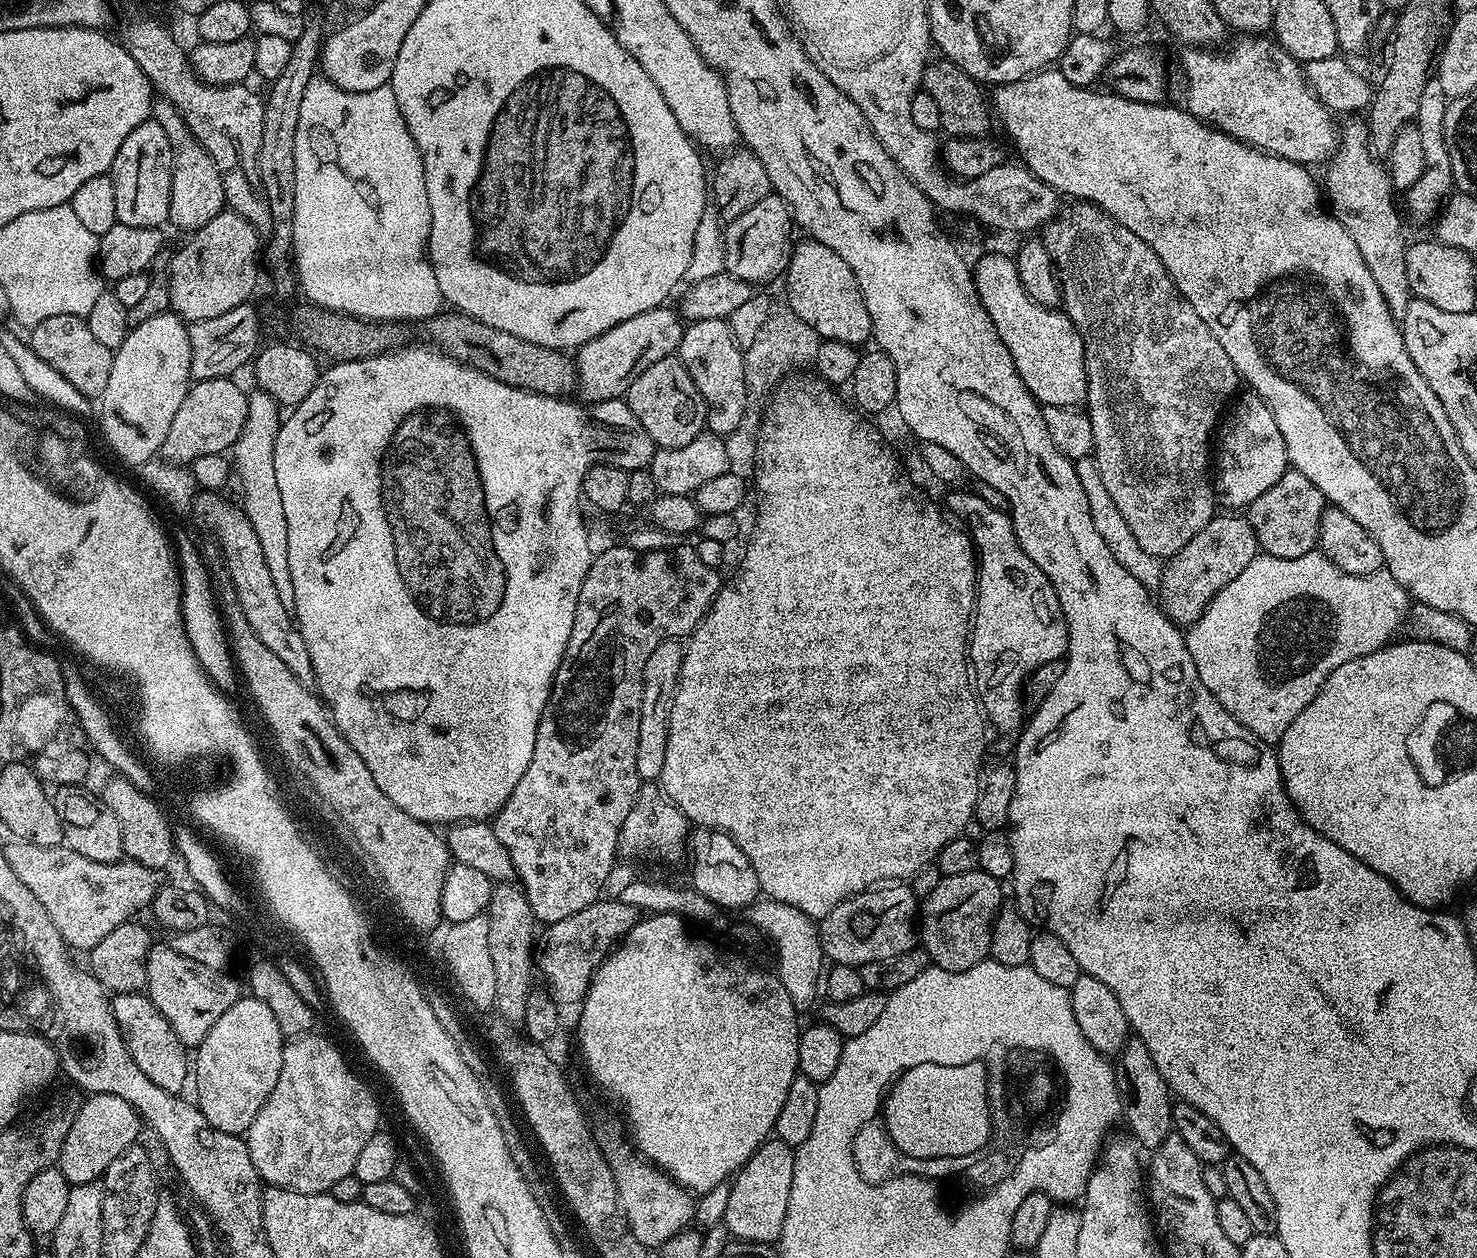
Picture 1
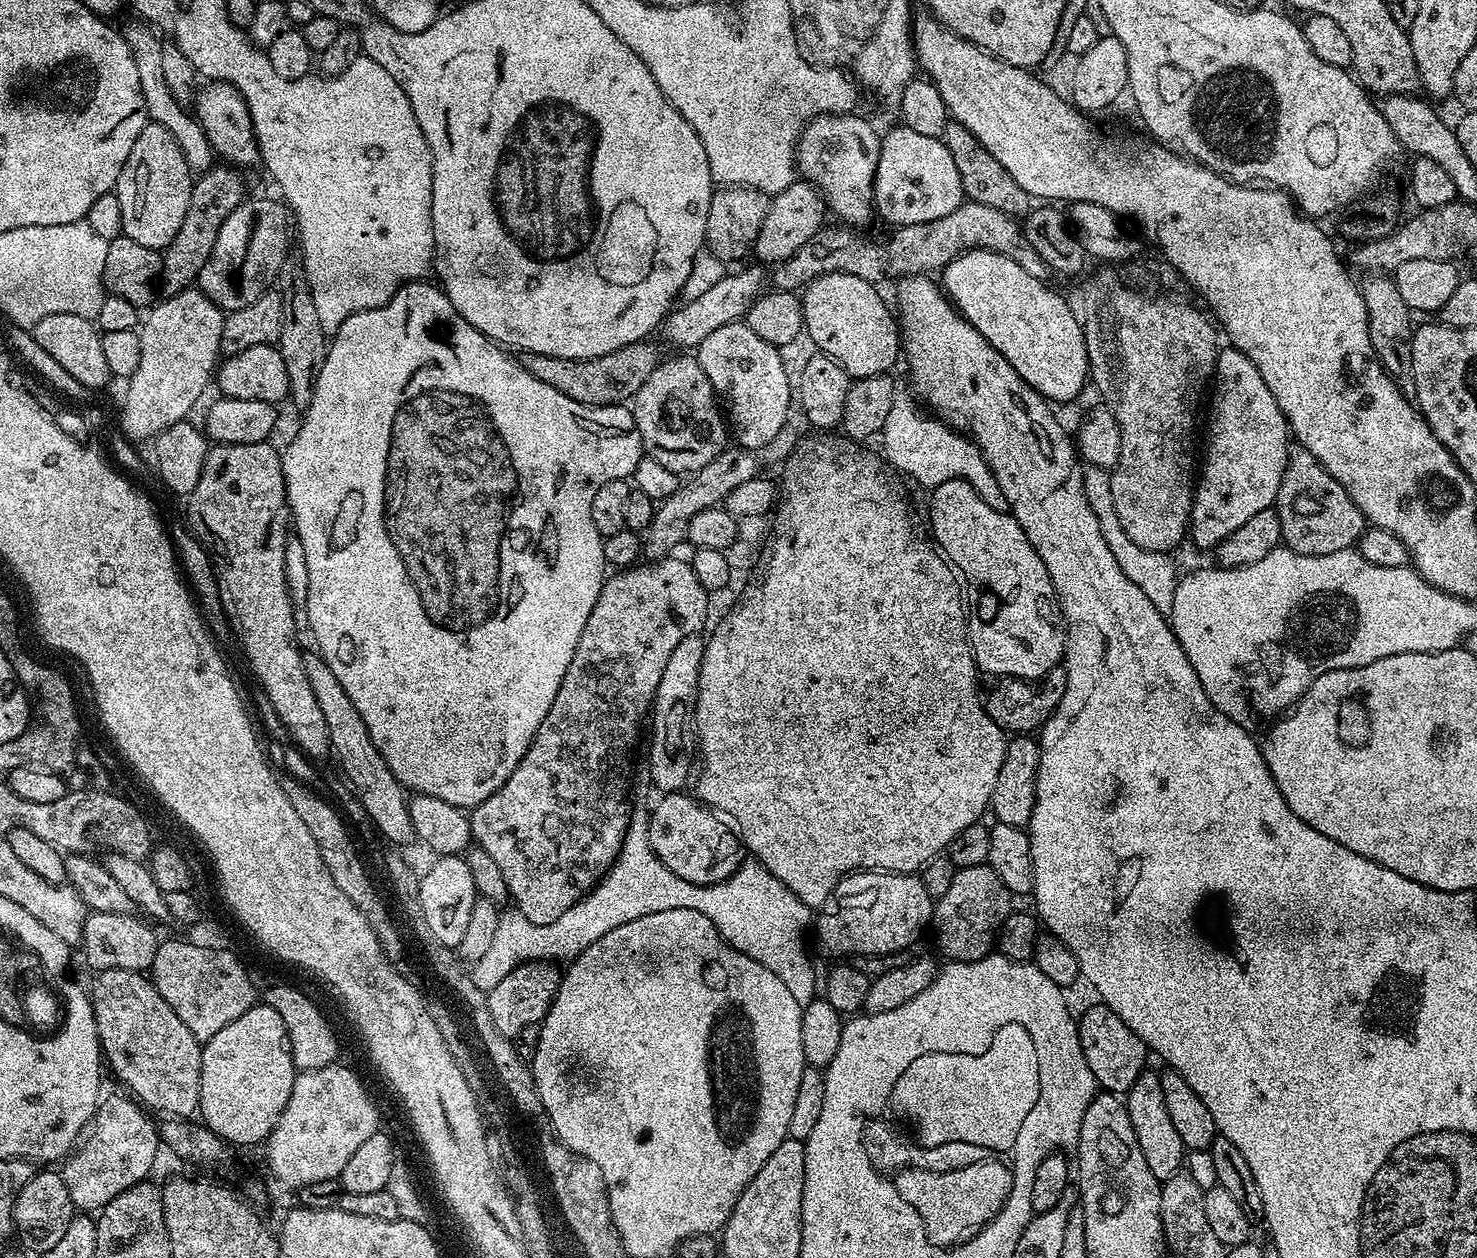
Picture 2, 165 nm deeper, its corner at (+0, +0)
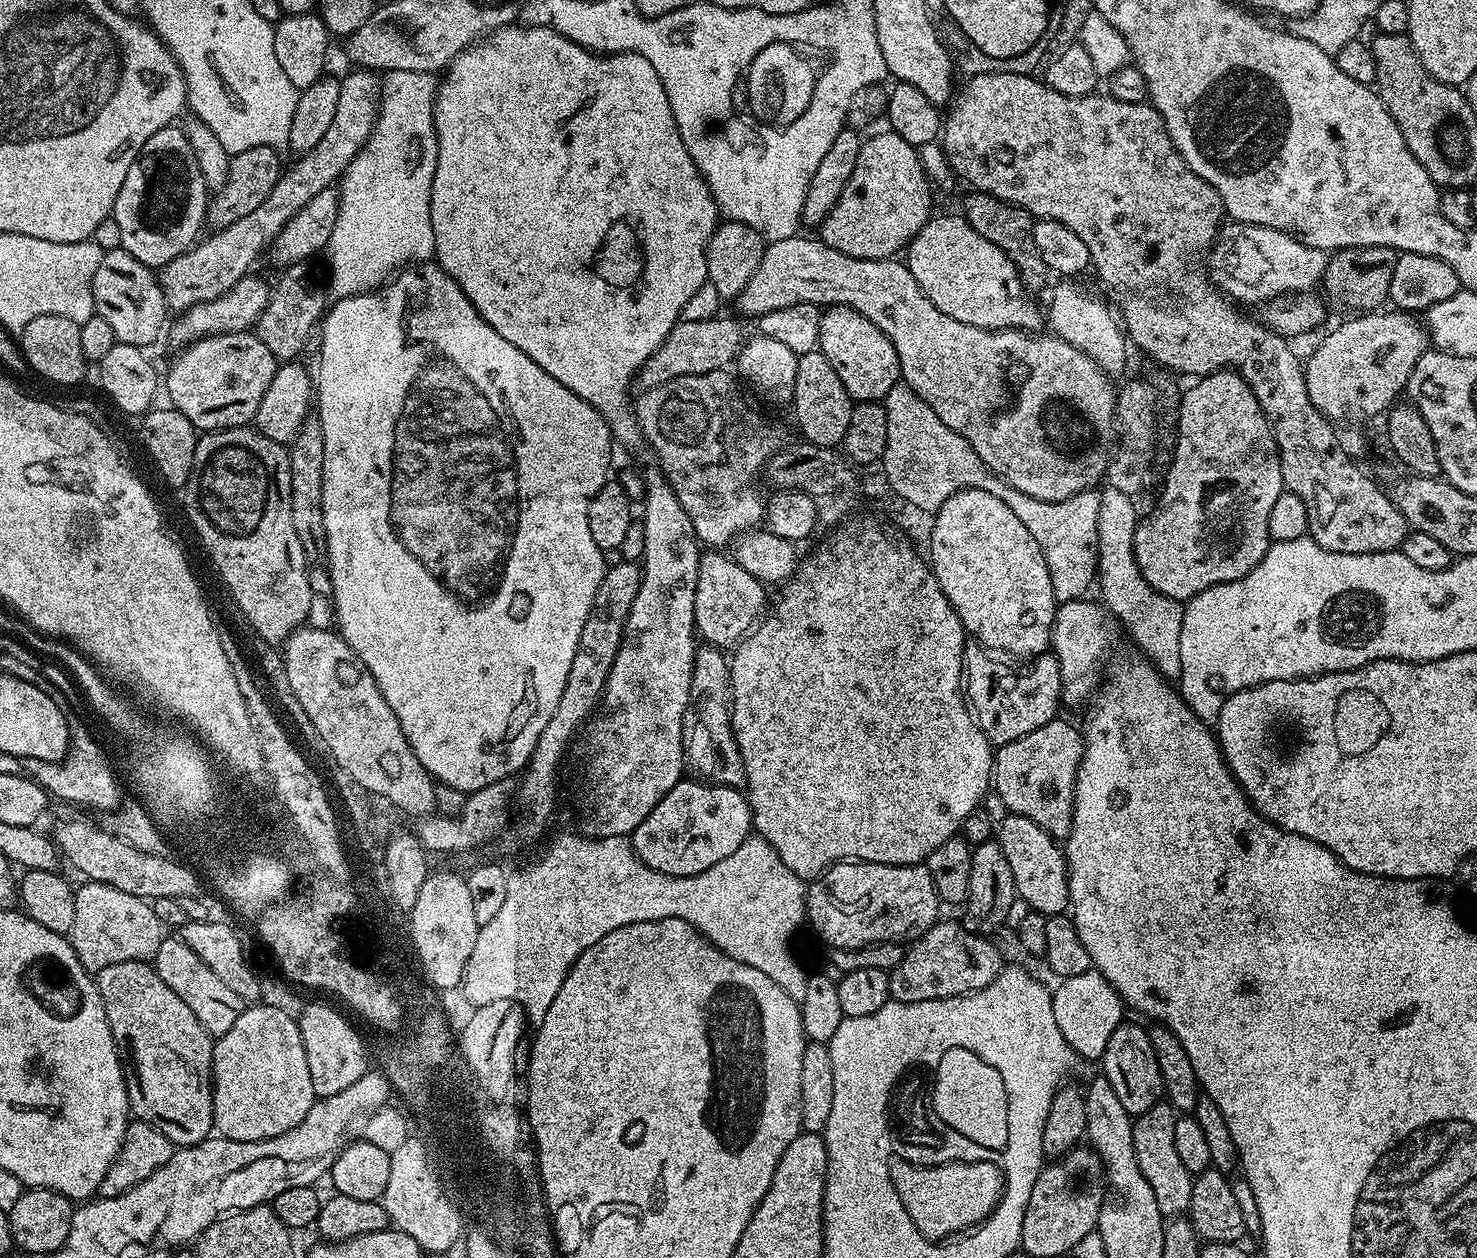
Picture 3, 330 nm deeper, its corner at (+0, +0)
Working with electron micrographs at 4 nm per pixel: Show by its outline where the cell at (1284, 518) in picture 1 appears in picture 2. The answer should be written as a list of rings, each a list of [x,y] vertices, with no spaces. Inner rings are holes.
[[[1302,447],[1288,453],[1288,465],[1278,486],[1274,507],[1282,526],[1283,547],[1303,556],[1334,554],[1343,548],[1352,548],[1366,527],[1362,510],[1358,510],[1350,494],[1346,494],[1344,487],[1320,465],[1314,454]]]

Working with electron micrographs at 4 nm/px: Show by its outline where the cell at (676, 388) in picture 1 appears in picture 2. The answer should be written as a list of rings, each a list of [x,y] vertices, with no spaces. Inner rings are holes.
[[[676,355],[680,356],[674,357],[673,360],[663,359],[654,370],[654,374],[650,374],[646,382],[642,382],[638,394],[630,401],[630,407],[636,429],[644,443],[646,455],[654,458],[654,462],[662,462],[666,470],[677,474],[693,474],[702,470],[707,463],[725,450],[726,420],[722,415],[722,408],[718,403],[718,397],[712,388],[710,378],[706,378],[695,355]]]

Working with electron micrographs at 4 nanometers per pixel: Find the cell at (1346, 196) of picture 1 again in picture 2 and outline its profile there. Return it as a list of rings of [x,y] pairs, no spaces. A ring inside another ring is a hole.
[[[1372,274],[1363,281],[1364,305],[1368,315],[1370,342],[1376,352],[1376,359],[1388,371],[1389,376],[1396,381],[1400,391],[1405,396],[1415,397],[1416,387],[1412,377],[1412,334],[1414,331],[1414,313],[1402,302],[1402,294],[1398,294],[1396,281],[1388,274]]]

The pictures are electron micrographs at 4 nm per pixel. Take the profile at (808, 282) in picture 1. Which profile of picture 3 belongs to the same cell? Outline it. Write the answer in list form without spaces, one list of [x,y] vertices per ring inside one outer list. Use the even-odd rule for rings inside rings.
[[[834,304],[825,307],[820,313],[820,343],[818,351],[834,366],[842,386],[856,402],[880,402],[889,394],[892,387],[901,379],[898,354],[890,346],[890,338],[870,322],[862,318],[858,310],[850,306]]]

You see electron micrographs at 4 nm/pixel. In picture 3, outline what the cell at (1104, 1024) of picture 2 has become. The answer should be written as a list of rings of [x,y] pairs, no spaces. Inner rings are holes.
[[[1120,1023],[1118,1030],[1110,1034],[1110,1042],[1106,1042],[1102,1057],[1102,1075],[1110,1082],[1110,1086],[1114,1086],[1114,1094],[1118,1094],[1129,1116],[1135,1118],[1150,1110],[1150,1106],[1161,1103],[1164,1083],[1162,1070],[1158,1070],[1158,1058],[1154,1058],[1154,1046],[1150,1046],[1148,1028],[1128,1023]]]

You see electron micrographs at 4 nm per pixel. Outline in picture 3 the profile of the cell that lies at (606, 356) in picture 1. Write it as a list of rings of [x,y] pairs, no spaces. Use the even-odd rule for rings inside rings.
[[[797,234],[790,238],[773,240],[765,247],[762,262],[758,262],[758,270],[754,270],[750,282],[746,282],[746,286],[734,301],[735,307],[740,307],[741,314],[739,313],[739,315],[741,317],[759,318],[770,314],[770,310],[783,310],[785,306],[798,306],[799,304],[850,306],[854,310],[858,310],[858,314],[862,314],[862,318],[870,318],[870,322],[874,322],[874,326],[878,326],[878,330],[882,330],[882,334],[886,334],[886,338],[890,338],[890,346],[894,346],[894,354],[898,354],[903,383],[922,397],[936,411],[938,418],[942,418],[942,422],[946,422],[946,426],[950,426],[950,430],[954,430],[954,434],[962,434],[962,438],[966,438],[966,442],[970,442],[970,446],[974,446],[974,454],[978,454],[978,458],[982,458],[982,462],[986,462],[986,466],[990,466],[990,470],[994,474],[998,474],[1007,484],[1014,486],[1014,490],[1022,490],[1022,494],[1030,494],[1030,498],[1042,498],[1042,502],[1062,502],[1079,492],[1095,489],[1097,487],[1095,484],[1099,480],[1105,479],[1110,449],[1114,444],[1118,388],[1117,385],[1112,385],[1115,384],[1113,377],[1106,375],[1098,366],[1098,362],[1094,362],[1094,358],[1090,358],[1082,350],[1070,346],[1070,342],[1066,342],[1055,334],[1036,336],[1040,334],[1033,334],[1031,331],[1018,328],[993,330],[970,326],[966,322],[958,322],[958,318],[950,318],[950,314],[942,314],[942,310],[938,310],[938,306],[934,306],[934,302],[930,302],[930,298],[926,298],[926,294],[922,294],[922,286],[918,286],[918,282],[914,282],[914,274],[910,274],[907,263],[903,259],[850,258],[850,254],[842,254],[838,250],[834,250],[815,235],[812,235],[813,237],[804,235]]]

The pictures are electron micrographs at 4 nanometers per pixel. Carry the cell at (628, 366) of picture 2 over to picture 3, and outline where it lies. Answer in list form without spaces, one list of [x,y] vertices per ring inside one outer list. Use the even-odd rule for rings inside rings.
[[[717,314],[702,322],[686,322],[680,319],[666,334],[662,346],[650,354],[648,361],[634,377],[637,389],[643,390],[662,386],[662,382],[670,382],[674,378],[693,376],[694,374],[710,374],[727,369],[739,356],[746,343],[746,331],[739,324],[739,319],[731,320],[725,314]]]

